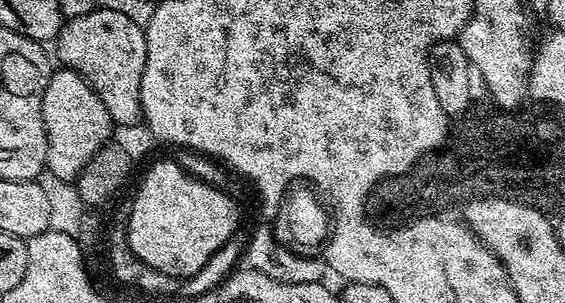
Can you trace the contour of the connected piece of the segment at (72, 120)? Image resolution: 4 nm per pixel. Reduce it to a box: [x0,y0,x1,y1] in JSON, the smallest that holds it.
[42,69,114,179]

